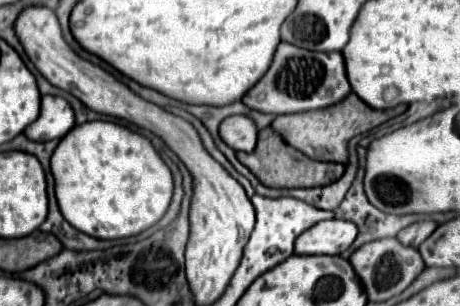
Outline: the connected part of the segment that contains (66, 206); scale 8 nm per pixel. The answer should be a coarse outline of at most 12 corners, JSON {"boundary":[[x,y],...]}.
{"boundary":[[75,126],[51,156],[63,218],[129,238],[169,210],[149,138]]}

